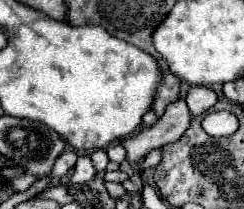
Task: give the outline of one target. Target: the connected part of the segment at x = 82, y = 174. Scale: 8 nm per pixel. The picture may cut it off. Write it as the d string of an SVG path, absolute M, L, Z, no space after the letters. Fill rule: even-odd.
M81 154L81 156L77 158L77 164L75 164L75 170L73 170L71 182L81 186L81 184L85 184L85 182L89 182L89 180L93 180L93 178L95 178L95 168L91 166L89 156Z

